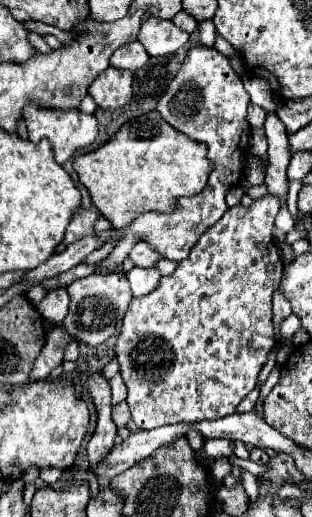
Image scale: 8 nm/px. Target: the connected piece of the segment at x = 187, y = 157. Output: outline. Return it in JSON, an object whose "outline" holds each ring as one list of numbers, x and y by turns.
{"outline":[[150,112,124,124,110,142,94,152,78,156,74,170,90,192,94,206,120,230,144,212,170,214,176,210,178,198,202,192,212,172,212,162,206,152,204,142,194,142,170,126,158,112]]}

